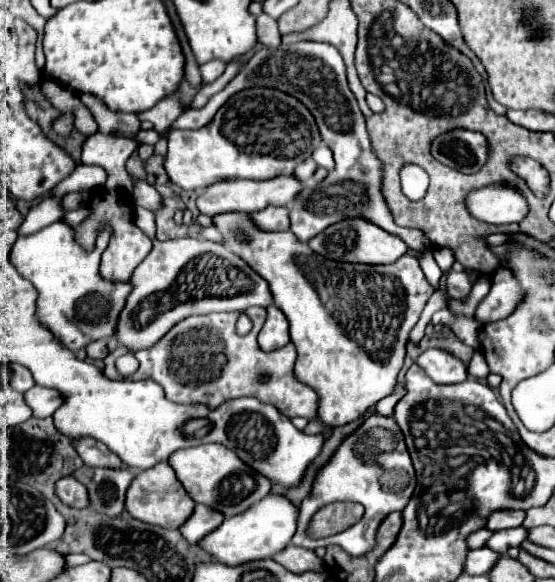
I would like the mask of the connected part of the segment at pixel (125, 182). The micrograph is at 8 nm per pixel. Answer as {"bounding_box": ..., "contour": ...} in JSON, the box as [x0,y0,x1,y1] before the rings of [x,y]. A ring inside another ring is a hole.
{"bounding_box":[82,135,138,195],"contour":[[[88,135],[82,143],[82,163],[100,165],[108,171],[107,189],[123,189],[130,195],[134,189],[134,179],[126,170],[126,161],[138,148],[135,139],[102,135]]]}

